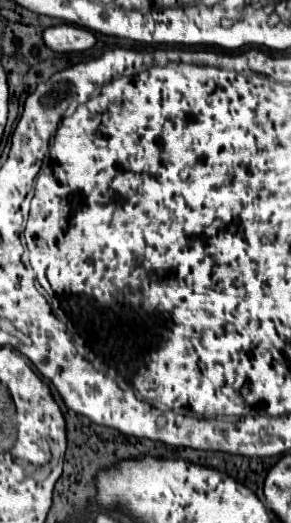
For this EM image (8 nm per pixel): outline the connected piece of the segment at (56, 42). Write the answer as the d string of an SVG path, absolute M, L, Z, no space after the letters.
M56 25L48 27L42 33L42 39L48 49L56 53L74 53L74 51L86 51L96 43L96 37L76 25Z

